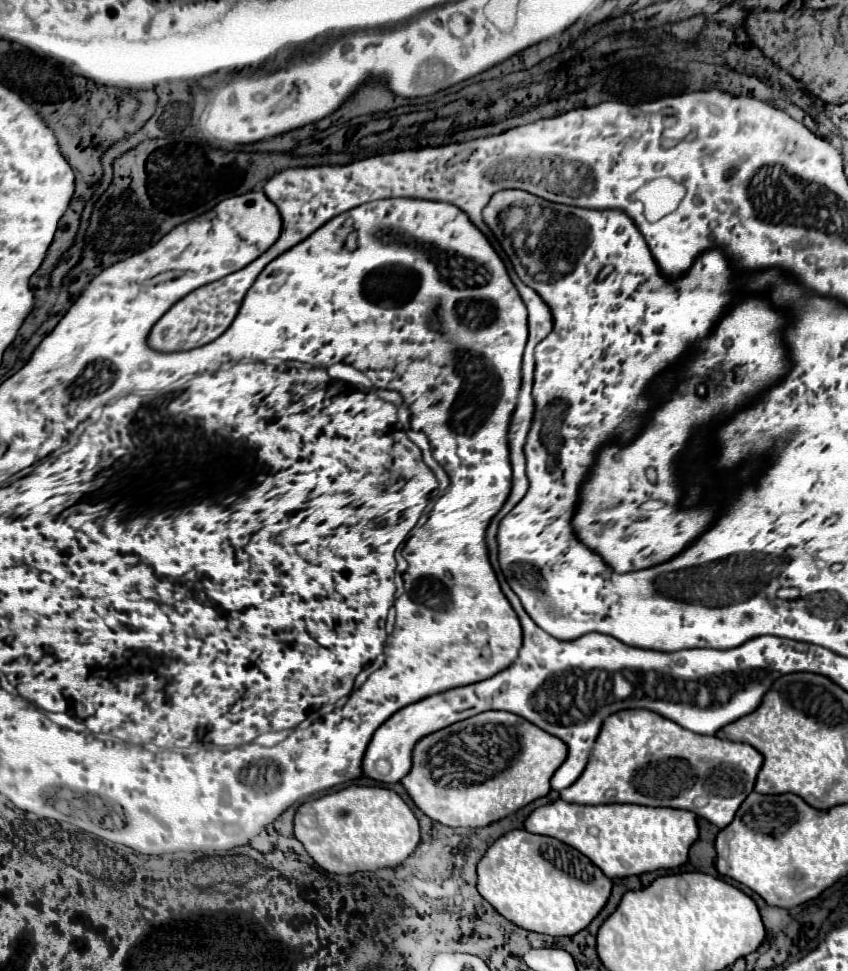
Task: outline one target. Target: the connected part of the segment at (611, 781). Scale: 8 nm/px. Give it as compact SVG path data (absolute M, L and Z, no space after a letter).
M621 710L603 722L583 774L569 788L561 790L561 798L573 804L641 804L683 808L709 820L717 828L725 828L731 824L741 802L753 790L761 764L763 756L749 744L689 732L649 710Z

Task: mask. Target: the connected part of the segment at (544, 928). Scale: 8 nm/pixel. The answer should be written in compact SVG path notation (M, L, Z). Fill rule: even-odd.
M511 830L489 846L477 866L479 894L509 922L553 938L585 930L611 896L613 882L579 850L549 836Z

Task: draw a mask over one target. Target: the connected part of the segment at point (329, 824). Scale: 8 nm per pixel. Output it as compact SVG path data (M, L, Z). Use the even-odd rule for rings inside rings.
M349 786L333 794L309 800L301 804L295 812L295 838L305 846L307 854L317 866L333 874L355 874L355 872L375 872L379 868L399 866L419 844L419 822L411 808L403 802L399 794L387 788L371 786Z

